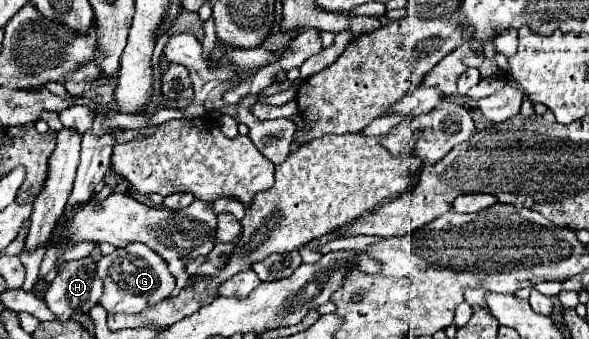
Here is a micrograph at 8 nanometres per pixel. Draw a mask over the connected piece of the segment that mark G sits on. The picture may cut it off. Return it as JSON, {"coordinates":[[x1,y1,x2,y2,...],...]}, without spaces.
{"coordinates":[[131,242,125,248,117,248,113,254,103,256,97,264,97,274,103,280,103,296,99,302,109,314,139,314,141,310,167,298,175,288,175,278,167,270,167,262,139,242]]}

